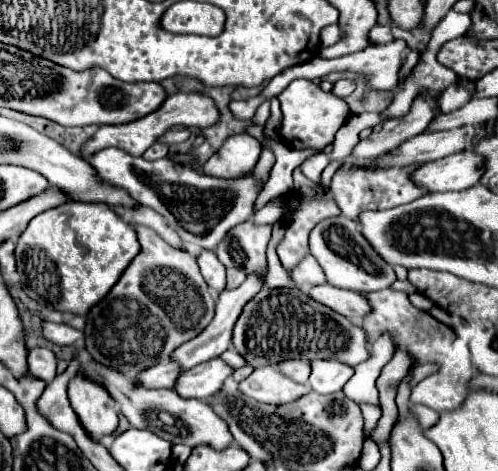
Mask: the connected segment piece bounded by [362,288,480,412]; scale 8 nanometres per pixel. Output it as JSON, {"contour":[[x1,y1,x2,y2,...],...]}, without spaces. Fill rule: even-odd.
{"contour":[[386,288,386,290,372,292,372,294,362,294,362,296,366,296,368,304,372,306,370,314,366,314,362,320,362,330,368,334,368,346,372,346,372,342,380,338,382,334,388,334,392,336,396,350,408,352,412,366,420,366,428,362,438,366,434,374,430,374,411,389,410,401,430,406,436,412,458,408,468,394,468,382,480,372,472,366,472,362,466,364,464,360,458,358,456,348,454,348,456,334,452,332,452,328,438,322,428,312,414,308,406,292,394,292]]}

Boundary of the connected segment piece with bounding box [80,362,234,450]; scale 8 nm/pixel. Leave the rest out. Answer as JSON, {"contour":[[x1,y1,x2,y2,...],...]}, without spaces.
{"contour":[[94,362,82,364,80,372,108,388,110,396,118,402,120,412,128,418,128,422,134,428,150,430,172,444,186,444,190,448,208,444,214,446,214,450,224,450,224,446,234,444,232,434,228,434,228,426,224,426,224,420,212,410,212,406,208,406,206,400,184,400,174,390,144,390,136,384,134,378,114,372,110,368,98,368]]}

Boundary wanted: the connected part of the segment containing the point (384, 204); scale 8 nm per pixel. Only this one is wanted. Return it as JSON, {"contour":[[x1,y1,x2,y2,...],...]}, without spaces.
{"contour":[[351,165,347,170,337,170,334,174,329,190,334,192,334,198,336,198,336,204,338,208,342,210,342,214,346,218,352,218,356,220,358,214,362,210,384,210,384,208,394,208,394,206,400,206,400,204,406,204,406,202,412,202,416,198,420,198,424,194,422,188,418,188,414,182,410,182,410,172,414,170,414,166,410,168,390,168,390,170,378,170,378,172,370,172,370,170,363,169,357,165]]}

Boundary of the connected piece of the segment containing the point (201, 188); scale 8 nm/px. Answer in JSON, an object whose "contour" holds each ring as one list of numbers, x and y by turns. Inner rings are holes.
{"contour":[[104,148,96,154,90,154,86,160,102,182,126,190,138,204,160,212,168,220,170,228,178,232,184,244,206,250,216,250,218,242,228,234,232,226,254,216,254,204,262,192,262,184,254,172,246,174,244,178,230,180,208,178,208,174,170,158,148,162,144,158,132,158,120,148]]}

